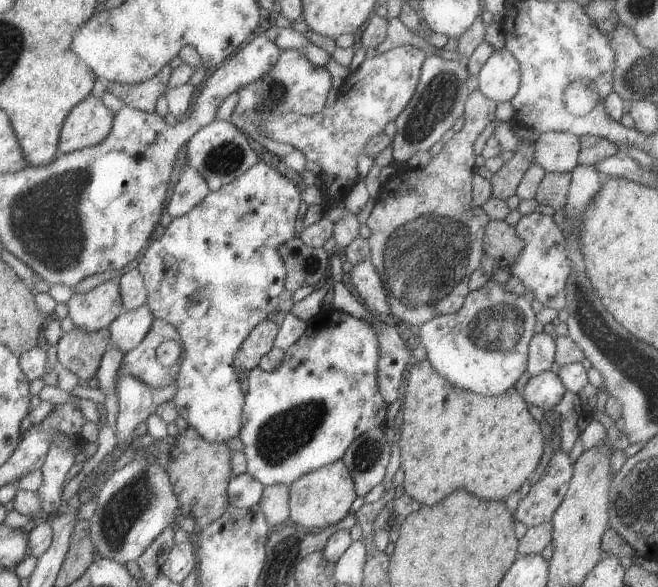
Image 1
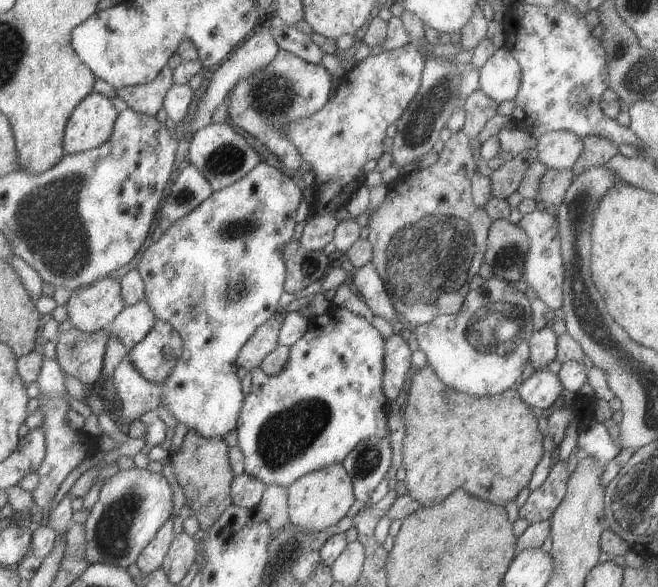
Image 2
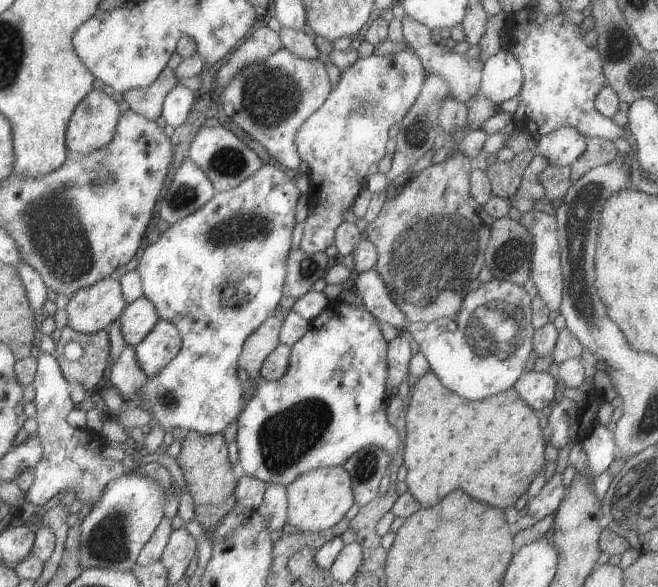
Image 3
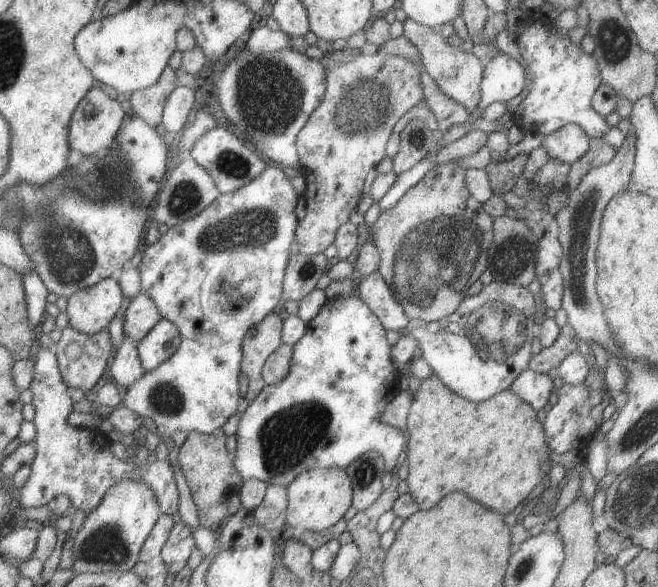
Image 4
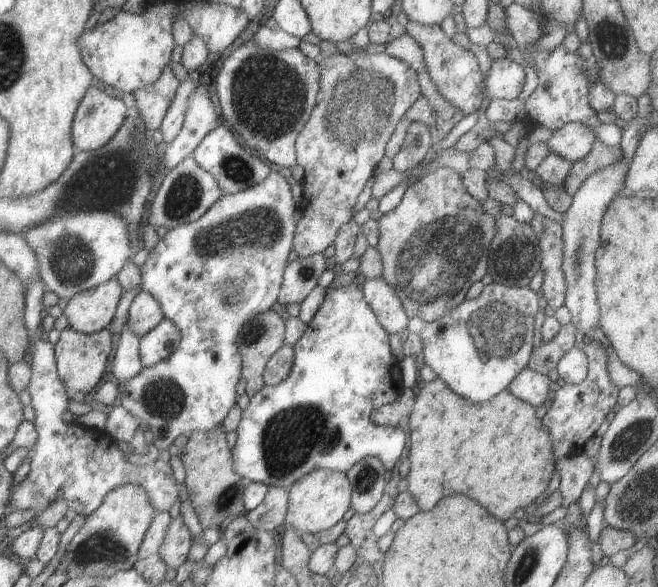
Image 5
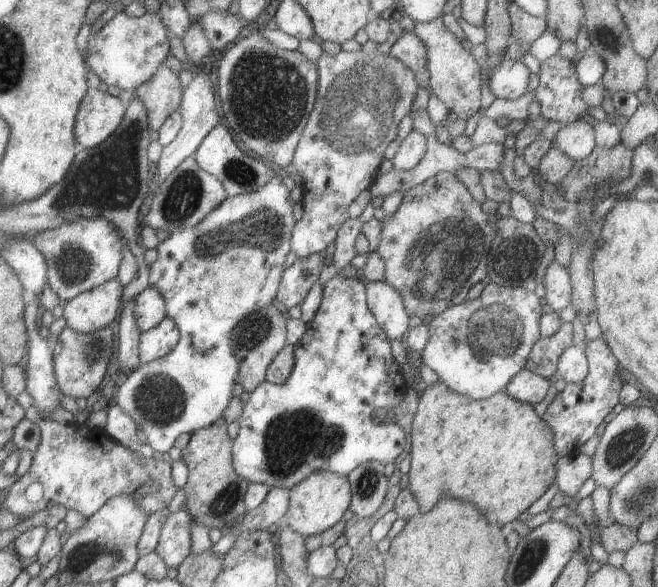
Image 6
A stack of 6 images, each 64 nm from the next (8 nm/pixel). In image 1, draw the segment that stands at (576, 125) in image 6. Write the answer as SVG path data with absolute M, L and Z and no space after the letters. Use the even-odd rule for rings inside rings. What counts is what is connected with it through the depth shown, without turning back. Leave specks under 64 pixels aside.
M547 131L534 141L534 160L545 173L564 173L578 164L580 142L569 131Z

